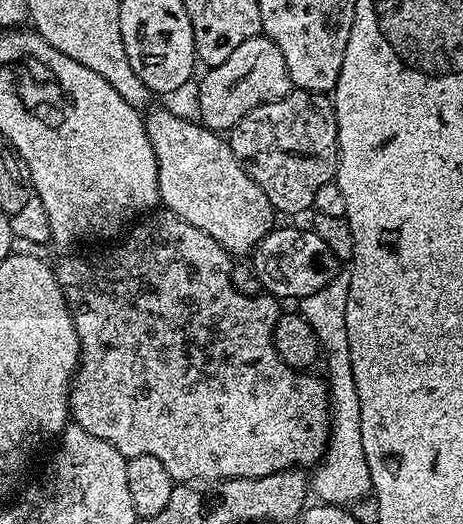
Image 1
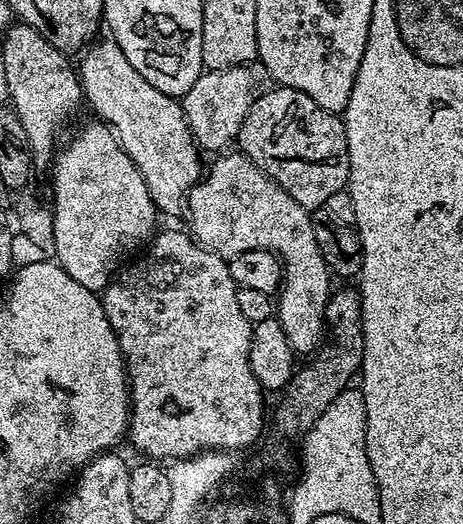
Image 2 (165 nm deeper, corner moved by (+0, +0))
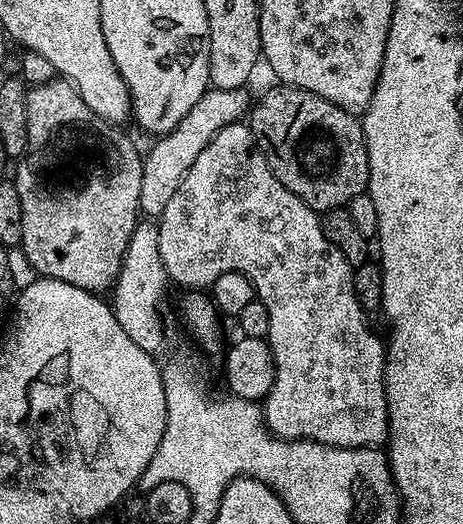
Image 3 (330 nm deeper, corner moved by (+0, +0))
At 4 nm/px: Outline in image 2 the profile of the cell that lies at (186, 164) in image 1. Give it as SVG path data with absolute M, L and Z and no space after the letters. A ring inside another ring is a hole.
M97 39L83 53L78 75L83 99L97 112L99 119L116 133L120 144L130 154L142 174L148 193L161 213L176 212L185 207L188 192L202 175L201 149L192 138L184 117L184 105L177 97L162 94L130 62L115 40Z

